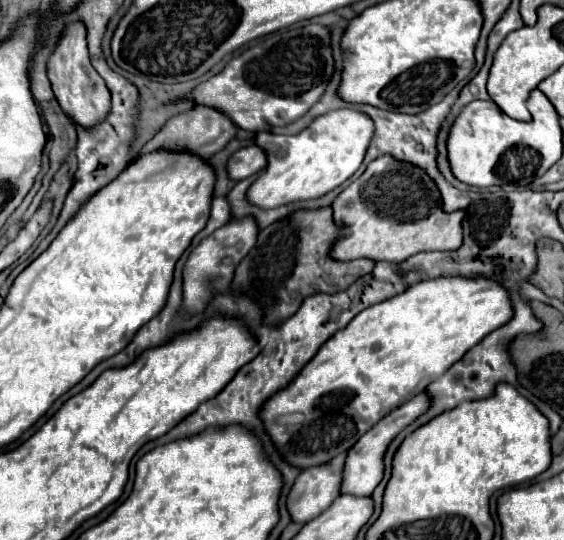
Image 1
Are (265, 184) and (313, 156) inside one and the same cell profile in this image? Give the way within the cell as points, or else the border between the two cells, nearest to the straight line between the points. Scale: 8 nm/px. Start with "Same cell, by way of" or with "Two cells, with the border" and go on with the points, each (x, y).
Same cell, by way of (284, 176), (298, 170), (314, 164)

